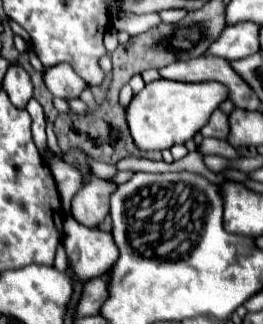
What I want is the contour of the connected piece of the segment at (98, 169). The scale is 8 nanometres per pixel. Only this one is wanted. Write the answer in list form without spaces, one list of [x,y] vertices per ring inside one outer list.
[[[92,160],[89,165],[92,176],[99,178],[110,178],[117,173],[116,165],[110,165],[98,160]]]

